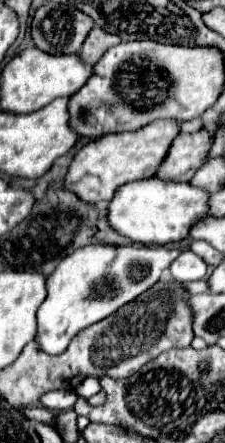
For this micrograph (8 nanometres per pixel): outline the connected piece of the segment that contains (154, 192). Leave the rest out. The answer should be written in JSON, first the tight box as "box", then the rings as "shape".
{"box":[107,180,207,244],"shape":[[[137,180],[121,186],[113,200],[107,206],[107,222],[109,226],[127,236],[133,242],[141,244],[167,244],[187,238],[189,226],[197,220],[207,216],[207,194],[201,188],[191,186],[189,182],[171,182],[171,180]]]}

